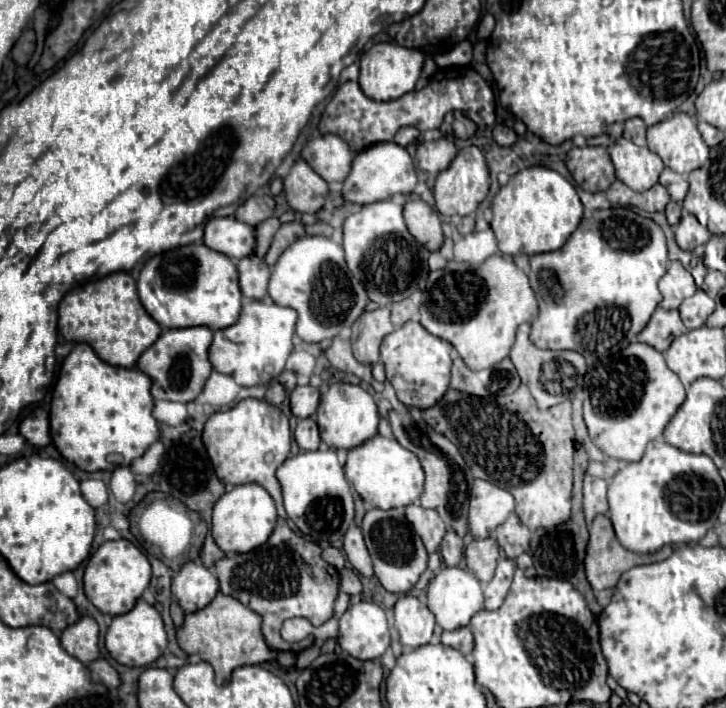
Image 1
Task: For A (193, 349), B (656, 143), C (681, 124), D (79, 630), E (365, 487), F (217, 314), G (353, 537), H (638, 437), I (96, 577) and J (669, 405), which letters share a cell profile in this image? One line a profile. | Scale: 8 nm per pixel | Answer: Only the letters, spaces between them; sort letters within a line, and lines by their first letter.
A
B C
D
E
F
G
H J
I

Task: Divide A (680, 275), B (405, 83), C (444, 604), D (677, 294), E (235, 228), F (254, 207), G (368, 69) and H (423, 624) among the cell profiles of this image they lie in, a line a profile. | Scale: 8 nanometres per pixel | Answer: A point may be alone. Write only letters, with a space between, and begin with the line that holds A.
A D
B G
C
E
F
H

